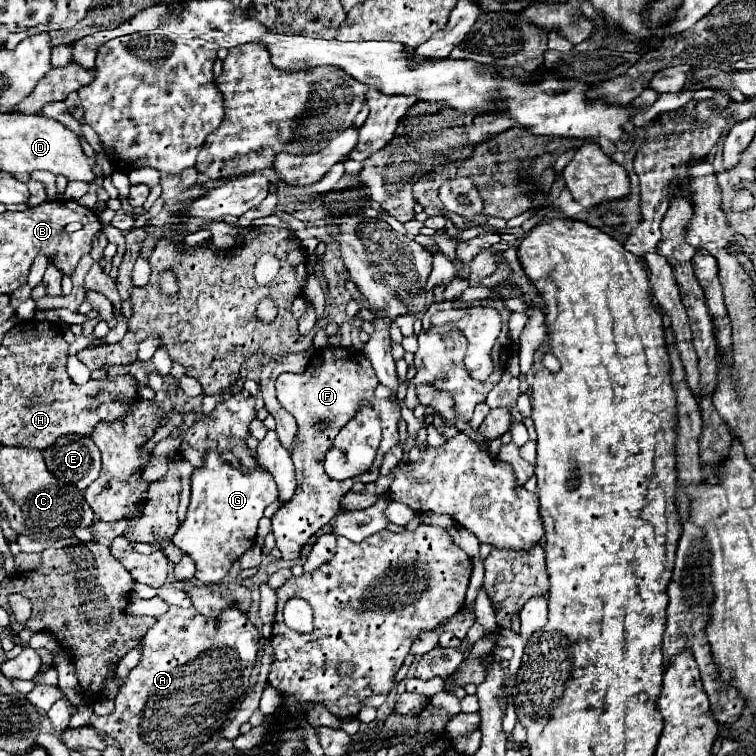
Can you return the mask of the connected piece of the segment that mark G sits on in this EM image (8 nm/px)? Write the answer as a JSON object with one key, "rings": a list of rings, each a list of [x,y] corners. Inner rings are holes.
{"rings":[[[206,450],[202,466],[194,468],[190,476],[190,486],[192,498],[188,514],[176,530],[172,542],[182,552],[192,556],[192,560],[196,562],[198,580],[216,584],[252,546],[258,520],[262,518],[264,508],[276,502],[278,486],[262,466],[254,466],[252,470],[236,468],[230,462],[224,462],[224,456],[216,450]]]}

